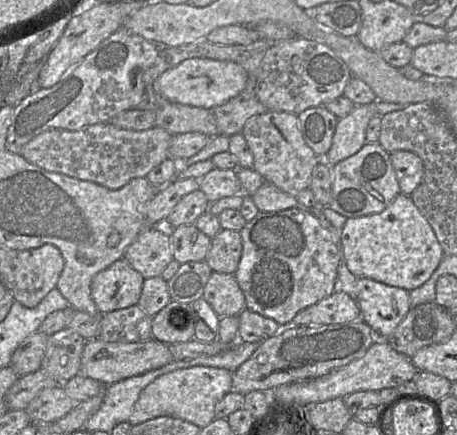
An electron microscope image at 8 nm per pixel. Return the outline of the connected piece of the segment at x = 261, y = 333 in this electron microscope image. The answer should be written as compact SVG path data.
M247 308L238 315L238 340L241 342L261 343L263 340L277 334L281 326L273 319L260 315Z

